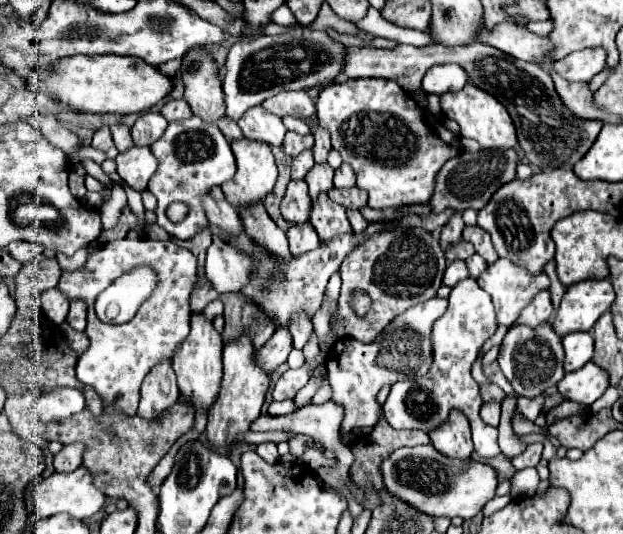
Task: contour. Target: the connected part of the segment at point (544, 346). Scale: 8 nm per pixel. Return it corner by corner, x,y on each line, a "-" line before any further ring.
549,321
529,329
529,325
515,323
509,327
501,349
499,349
499,367
503,375
509,379
517,395
523,397
535,397
539,393
545,393
551,385
557,385
565,371
563,371
563,361
565,361
565,351
561,345
561,337
553,333
553,325

